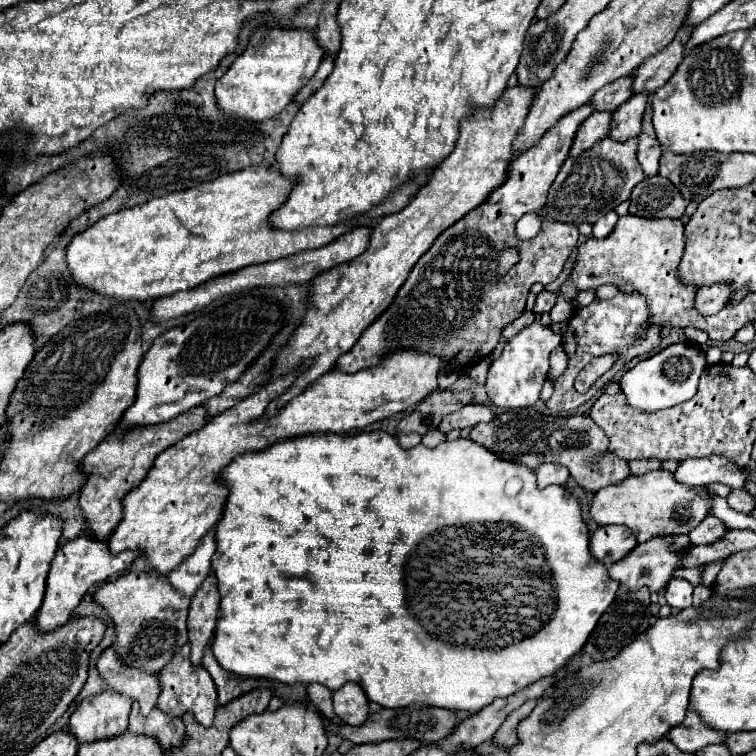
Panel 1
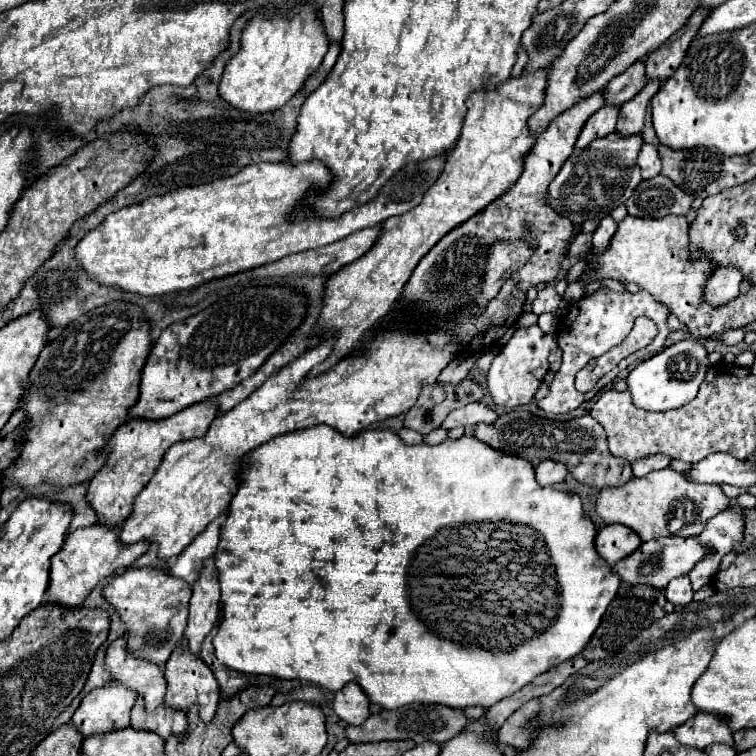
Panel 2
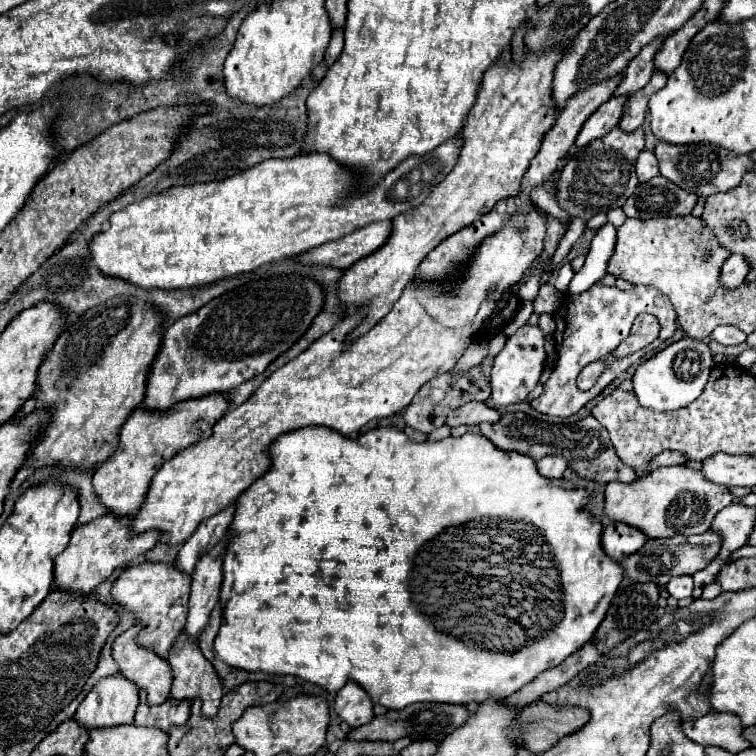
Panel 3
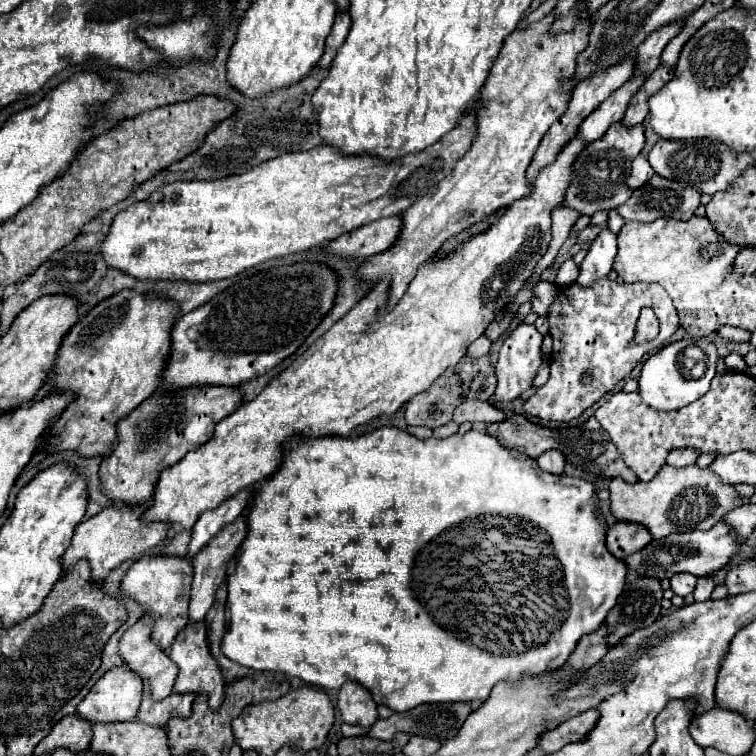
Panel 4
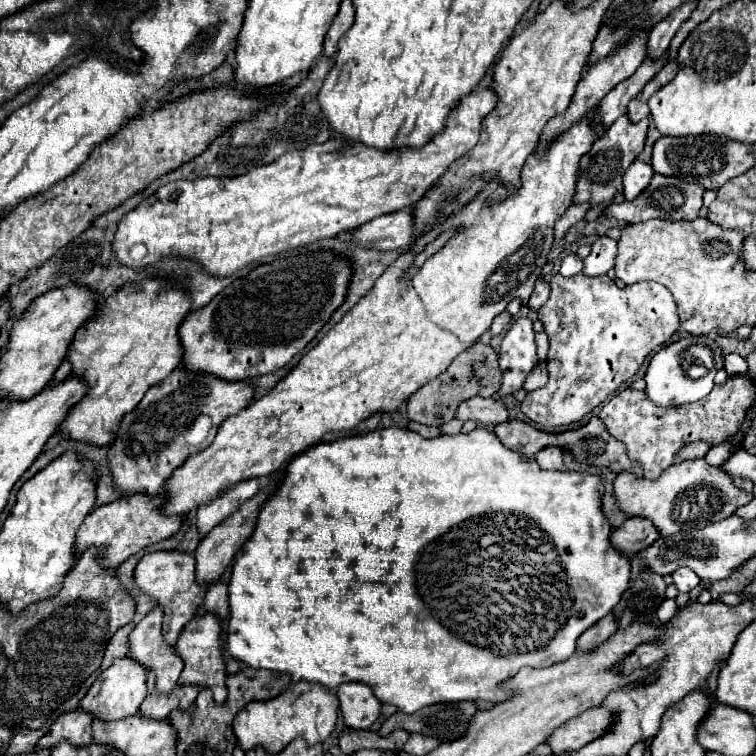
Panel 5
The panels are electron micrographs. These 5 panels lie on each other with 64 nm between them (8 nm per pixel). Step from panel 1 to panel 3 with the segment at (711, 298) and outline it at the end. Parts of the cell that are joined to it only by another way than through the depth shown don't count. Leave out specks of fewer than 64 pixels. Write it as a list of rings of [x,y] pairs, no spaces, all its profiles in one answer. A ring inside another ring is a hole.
[[[730,256],[728,262],[722,266],[722,274],[720,274],[720,284],[724,284],[726,288],[736,288],[736,284],[740,286],[748,272],[752,268],[748,268],[748,260],[744,260],[742,256]]]

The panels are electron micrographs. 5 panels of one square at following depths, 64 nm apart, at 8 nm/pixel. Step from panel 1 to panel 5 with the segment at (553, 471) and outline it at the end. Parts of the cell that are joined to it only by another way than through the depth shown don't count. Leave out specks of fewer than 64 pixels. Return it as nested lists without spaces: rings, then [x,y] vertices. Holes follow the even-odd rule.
[[[548,446],[542,448],[536,454],[536,462],[544,470],[562,470],[562,448],[560,446]]]

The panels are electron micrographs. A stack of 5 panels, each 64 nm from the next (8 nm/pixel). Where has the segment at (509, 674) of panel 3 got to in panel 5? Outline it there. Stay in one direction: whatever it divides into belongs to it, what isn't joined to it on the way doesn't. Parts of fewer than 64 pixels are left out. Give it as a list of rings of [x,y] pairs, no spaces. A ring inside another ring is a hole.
[[[392,426],[364,436],[316,444],[292,458],[282,476],[282,484],[262,506],[256,530],[244,544],[244,552],[236,554],[228,584],[230,624],[226,648],[252,668],[286,672],[296,680],[318,682],[330,690],[344,682],[364,682],[380,702],[394,704],[406,714],[438,702],[504,700],[508,692],[500,686],[502,682],[516,676],[522,666],[546,668],[572,656],[578,636],[610,614],[630,584],[630,560],[610,544],[612,526],[600,508],[602,492],[604,486],[598,476],[570,470],[542,470],[534,458],[506,448],[494,432],[486,428],[428,440],[418,432]],[[440,536],[442,540],[438,540]],[[420,612],[428,616],[420,620]]]

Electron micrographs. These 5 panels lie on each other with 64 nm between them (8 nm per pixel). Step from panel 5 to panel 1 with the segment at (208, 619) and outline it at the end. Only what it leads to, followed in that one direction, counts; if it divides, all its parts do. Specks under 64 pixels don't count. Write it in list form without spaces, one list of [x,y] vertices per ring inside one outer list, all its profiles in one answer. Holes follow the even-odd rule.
[[[186,644],[186,648],[180,648],[180,652],[170,660],[170,664],[166,664],[160,670],[160,686],[162,686],[162,692],[158,698],[160,710],[164,710],[166,714],[172,714],[172,716],[184,716],[186,712],[192,712],[200,724],[204,724],[204,726],[212,724],[214,712],[218,708],[216,686],[204,666],[192,666],[188,644]]]

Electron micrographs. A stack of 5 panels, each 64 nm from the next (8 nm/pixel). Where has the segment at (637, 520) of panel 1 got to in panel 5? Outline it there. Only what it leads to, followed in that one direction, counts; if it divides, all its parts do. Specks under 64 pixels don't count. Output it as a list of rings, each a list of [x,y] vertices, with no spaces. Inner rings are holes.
[[[706,458],[674,464],[664,470],[658,480],[648,480],[632,472],[622,472],[614,482],[614,494],[626,514],[650,518],[662,536],[670,536],[672,532],[680,530],[704,528],[716,520],[732,516],[742,504],[752,500],[750,492],[738,486],[734,490],[732,478],[720,466],[710,466]]]

